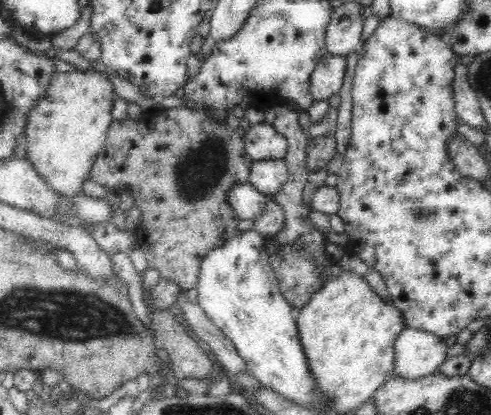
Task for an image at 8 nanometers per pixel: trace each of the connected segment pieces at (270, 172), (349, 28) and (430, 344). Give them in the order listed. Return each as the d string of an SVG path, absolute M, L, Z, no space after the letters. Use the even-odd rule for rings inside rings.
M284 159L252 161L249 183L262 195L276 195L288 181L289 173Z
M344 3L332 11L325 36L330 55L347 57L359 48L366 19L364 9L358 3Z
M404 326L394 341L394 376L409 381L434 374L446 360L446 350L440 337Z

